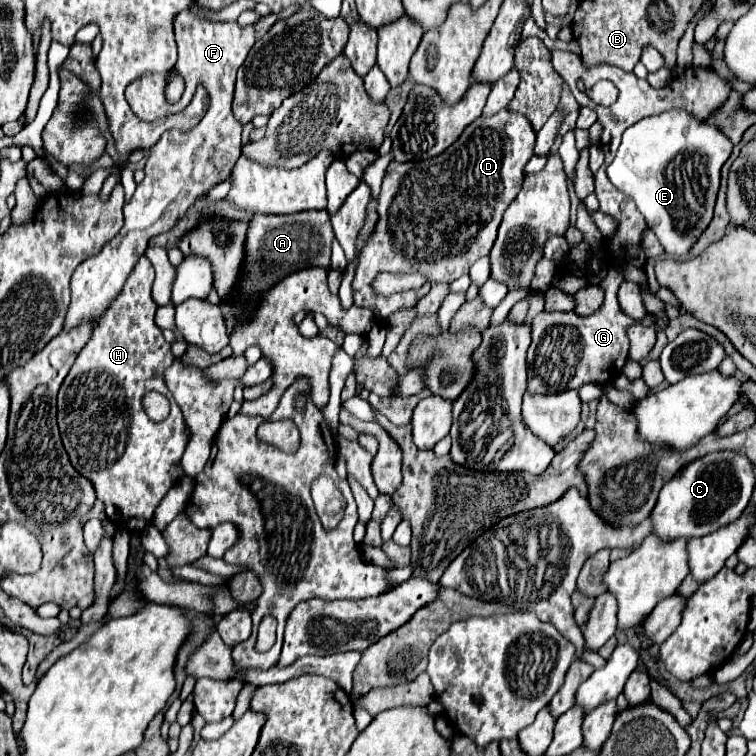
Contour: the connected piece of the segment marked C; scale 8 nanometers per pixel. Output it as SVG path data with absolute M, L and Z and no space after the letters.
M737 451L709 453L683 467L671 483L665 483L651 513L653 533L667 541L677 537L705 537L733 523L745 511L753 489L755 473L745 455L739 455Z

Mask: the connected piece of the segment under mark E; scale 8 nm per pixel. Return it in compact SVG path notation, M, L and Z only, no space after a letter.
M671 109L661 115L641 119L629 129L625 129L617 155L613 163L607 167L607 177L617 189L627 193L635 201L637 209L647 221L647 227L655 231L661 245L665 247L665 253L681 257L689 253L689 249L705 231L705 227L709 225L713 217L721 167L729 159L731 149L733 149L733 143L717 127L705 121L699 121L697 117L689 115L683 109Z

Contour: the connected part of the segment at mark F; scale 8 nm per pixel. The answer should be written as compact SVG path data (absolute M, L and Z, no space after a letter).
M183 11L175 17L175 41L179 49L179 63L175 71L185 81L185 91L177 103L165 103L165 73L147 73L135 83L127 85L127 103L131 111L139 117L163 117L181 111L193 97L195 87L203 83L209 91L211 105L203 119L189 131L171 129L161 135L153 145L151 155L145 163L145 179L137 185L137 191L129 205L125 205L125 225L113 237L101 253L85 259L73 273L71 279L71 305L65 319L65 329L73 329L79 321L91 321L97 325L99 315L111 305L125 285L135 263L147 249L147 241L159 233L169 231L181 211L185 213L189 205L209 191L213 185L225 181L231 175L237 159L241 157L241 123L231 113L233 89L237 69L247 59L255 43L255 27L241 27L237 21L211 21L193 11Z

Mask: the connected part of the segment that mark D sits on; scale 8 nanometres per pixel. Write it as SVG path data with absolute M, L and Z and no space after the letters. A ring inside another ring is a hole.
M499 111L491 117L479 117L463 135L447 147L441 155L433 159L425 159L419 163L397 163L391 161L383 179L383 189L379 195L379 221L373 229L371 239L359 253L359 267L353 279L353 295L355 305L359 307L373 307L373 313L379 321L387 319L391 313L399 309L415 307L421 297L429 293L431 283L451 283L461 275L469 273L469 267L483 255L489 255L495 239L497 229L503 219L505 209L519 193L523 183L523 167L533 155L535 133L531 123L527 123L525 115ZM379 273L423 273L427 275L427 283L421 289L405 291L383 299L383 295L373 293L373 279Z

